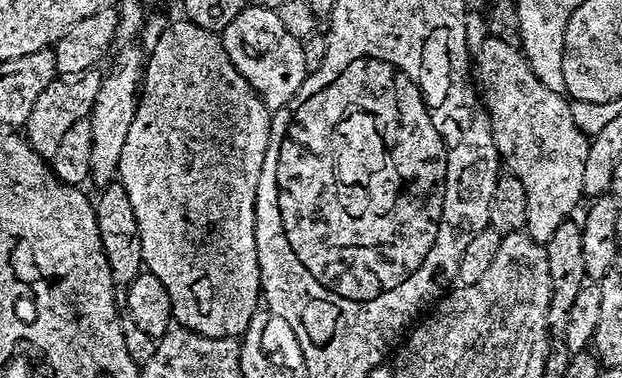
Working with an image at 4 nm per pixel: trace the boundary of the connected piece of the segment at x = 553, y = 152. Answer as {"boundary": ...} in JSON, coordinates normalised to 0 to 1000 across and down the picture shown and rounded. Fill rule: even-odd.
{"boundary":[[[785,95],[773,138],[762,156],[760,180],[760,212],[783,310],[789,315],[789,352],[804,426],[812,437],[814,452],[830,466],[847,505],[850,566],[844,611],[865,646],[876,651],[889,630],[889,619],[895,619],[895,603],[920,569],[918,558],[929,545],[931,529],[939,526],[937,474],[947,362],[931,341],[928,323],[921,323],[913,257],[883,238],[883,228],[876,228],[876,217],[870,217],[870,206],[857,196],[846,148],[834,127],[805,111],[805,101]]]}

